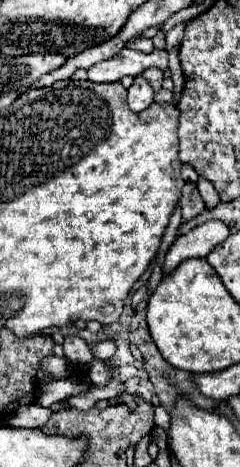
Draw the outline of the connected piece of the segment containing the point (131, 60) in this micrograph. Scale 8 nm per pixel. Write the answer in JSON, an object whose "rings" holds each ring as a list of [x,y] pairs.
{"rings":[[[124,47],[116,57],[92,65],[92,69],[88,69],[88,79],[94,83],[114,83],[126,75],[136,77],[150,67],[158,67],[162,71],[168,69],[168,53],[154,49],[146,55]]]}

